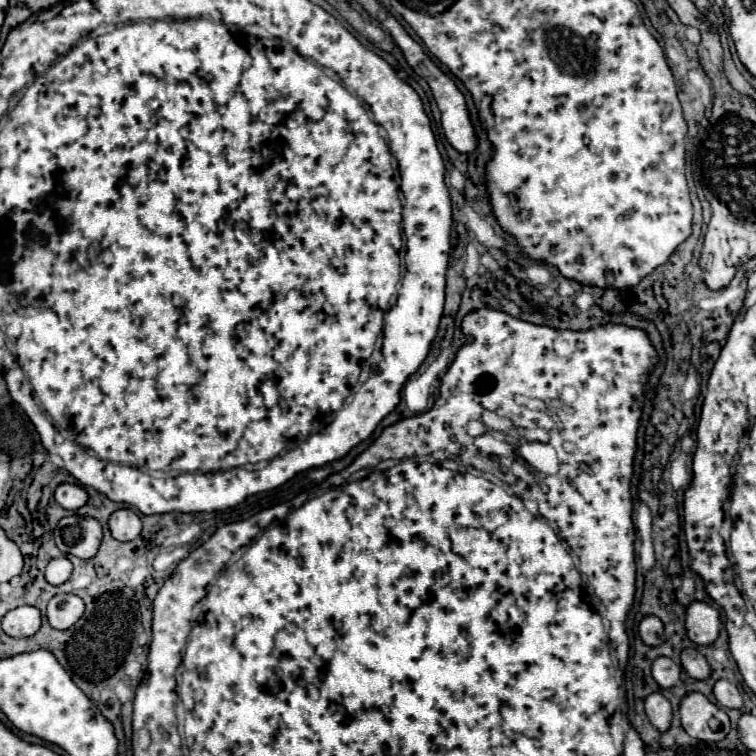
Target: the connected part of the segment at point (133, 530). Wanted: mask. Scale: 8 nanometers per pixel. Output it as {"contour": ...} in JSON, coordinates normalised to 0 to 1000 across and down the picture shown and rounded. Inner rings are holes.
{"contour":[[[156,673],[146,681],[143,687],[143,697],[151,713],[156,716],[175,716],[185,708],[188,702],[188,692],[185,684],[175,676],[175,673]]]}

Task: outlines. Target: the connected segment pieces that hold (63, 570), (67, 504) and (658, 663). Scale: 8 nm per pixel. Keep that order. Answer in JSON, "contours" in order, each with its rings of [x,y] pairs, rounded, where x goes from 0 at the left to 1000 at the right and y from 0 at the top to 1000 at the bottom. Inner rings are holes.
{"contours":[[[[79,737],[79,739],[69,739],[61,747],[61,769],[66,774],[82,774],[85,769],[90,769],[95,761],[95,745],[90,742],[90,737]]],[[[82,639],[82,642],[77,642],[71,657],[74,657],[74,665],[77,665],[77,668],[82,668],[85,673],[93,673],[93,676],[106,673],[106,671],[114,668],[114,663],[116,663],[114,649],[111,649],[106,642],[95,642],[95,639]]],[[[868,869],[862,877],[862,893],[876,911],[886,911],[899,898],[899,882],[886,869]]]]}

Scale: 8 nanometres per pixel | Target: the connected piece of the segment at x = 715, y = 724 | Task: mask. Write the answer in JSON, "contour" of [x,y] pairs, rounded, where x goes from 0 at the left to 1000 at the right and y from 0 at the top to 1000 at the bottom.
{"contour":[[[923,914],[910,917],[899,927],[897,943],[905,967],[926,980],[952,980],[966,967],[963,946]]]}

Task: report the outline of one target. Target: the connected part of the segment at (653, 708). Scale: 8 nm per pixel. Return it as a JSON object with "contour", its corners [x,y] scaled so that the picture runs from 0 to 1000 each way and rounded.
{"contour":[[[862,917],[852,925],[852,938],[854,946],[860,951],[860,956],[870,964],[870,967],[881,967],[886,962],[886,951],[889,951],[889,935],[884,930],[884,925],[876,917]]]}

